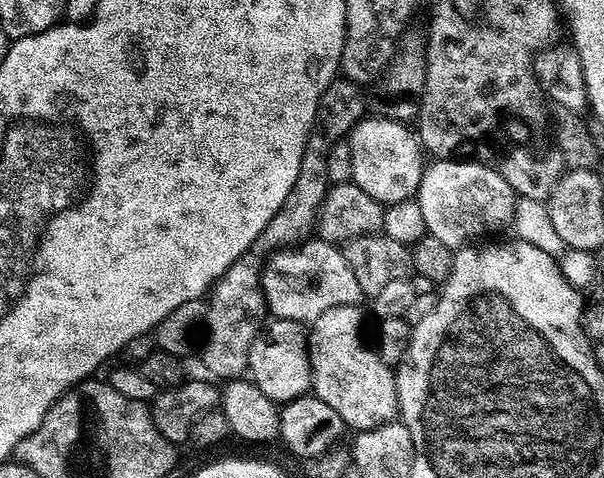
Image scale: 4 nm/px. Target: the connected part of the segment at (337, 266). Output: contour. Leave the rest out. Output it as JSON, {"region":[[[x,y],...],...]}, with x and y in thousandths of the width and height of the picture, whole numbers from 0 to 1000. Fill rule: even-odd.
{"region":[[[530,498],[515,500],[503,500],[492,510],[495,515],[450,525],[437,546],[434,621],[440,646],[445,644],[459,669],[508,678],[525,667],[535,651],[579,634],[578,598],[583,596],[586,571],[573,550],[570,529],[553,508]]]}

